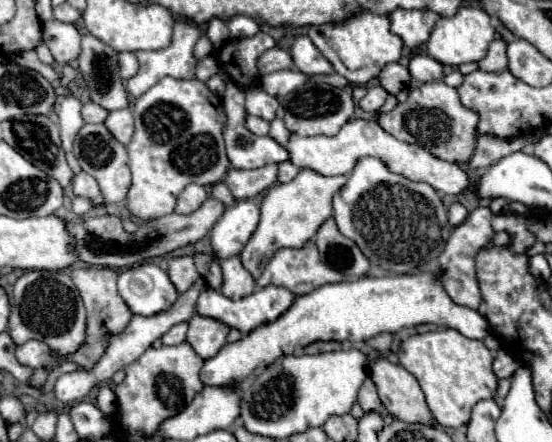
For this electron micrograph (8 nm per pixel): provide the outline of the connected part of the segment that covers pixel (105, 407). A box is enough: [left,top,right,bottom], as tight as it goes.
[97,385,117,417]

